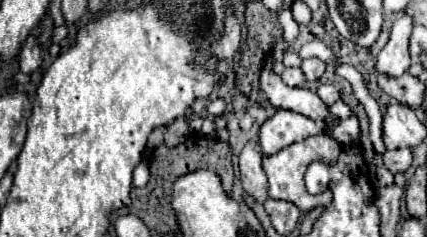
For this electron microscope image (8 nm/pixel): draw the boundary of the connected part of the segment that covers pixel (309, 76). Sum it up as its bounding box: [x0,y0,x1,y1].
[301,57,327,81]

